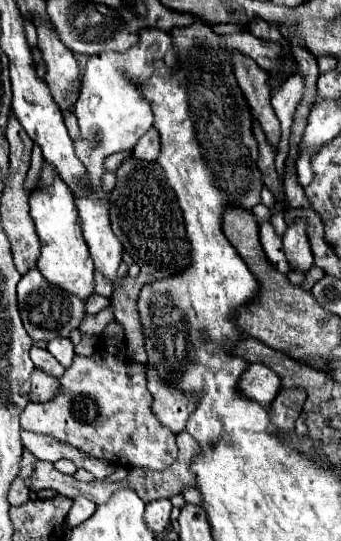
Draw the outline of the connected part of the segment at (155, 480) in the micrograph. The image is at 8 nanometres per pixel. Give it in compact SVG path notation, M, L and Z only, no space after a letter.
M188 431L178 433L178 457L172 467L166 467L164 471L152 471L142 467L132 467L128 477L124 479L126 487L134 489L144 503L150 503L154 499L170 499L178 493L182 493L186 487L196 487L196 477L190 471L190 463L196 455L202 453L200 445Z

